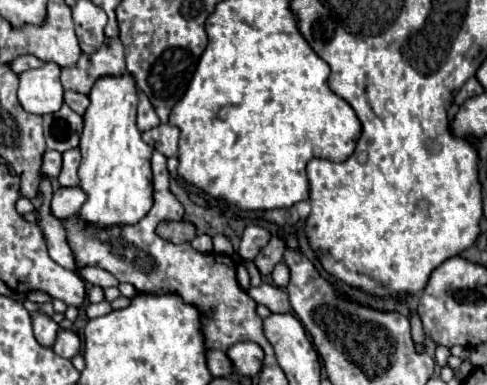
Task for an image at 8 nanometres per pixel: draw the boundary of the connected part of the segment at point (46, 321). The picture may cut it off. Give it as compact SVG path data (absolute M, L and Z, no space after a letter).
M32 311L30 317L32 317L32 327L34 327L36 341L40 345L52 347L52 341L56 339L56 333L58 333L58 323L52 321L52 317L48 317L42 311Z

